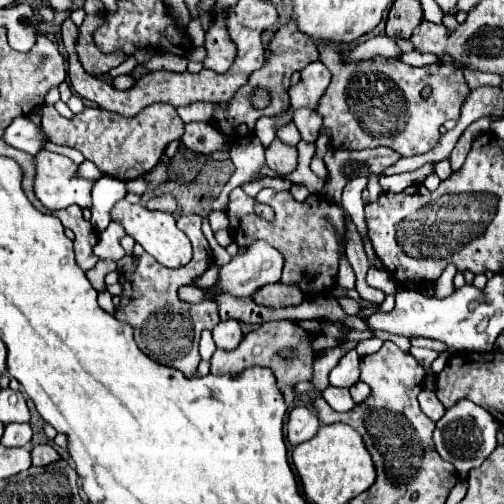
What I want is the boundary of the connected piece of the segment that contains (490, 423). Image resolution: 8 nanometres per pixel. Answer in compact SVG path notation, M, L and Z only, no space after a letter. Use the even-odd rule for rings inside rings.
M461 399L451 409L447 409L445 415L437 421L437 427L433 433L435 449L445 461L449 461L457 469L461 477L465 477L469 469L481 465L497 447L497 431L499 431L499 423L487 409L475 405L473 401Z

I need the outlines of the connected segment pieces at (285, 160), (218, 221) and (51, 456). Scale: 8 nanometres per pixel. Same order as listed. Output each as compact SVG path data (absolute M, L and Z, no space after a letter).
M275 139L265 151L265 159L271 171L275 171L279 177L287 177L297 167L297 149Z
M212 211L207 219L209 219L209 224L213 231L227 229L227 225L229 225L229 221L227 221L227 217L225 217L225 212L223 211Z
M33 445L31 459L33 459L33 465L49 465L51 461L59 459L59 453L51 445Z

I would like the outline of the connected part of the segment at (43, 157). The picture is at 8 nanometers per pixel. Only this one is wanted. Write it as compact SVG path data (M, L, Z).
M41 149L33 159L35 159L35 185L33 185L33 189L35 189L37 199L47 209L65 209L73 203L81 205L83 209L91 207L91 181L75 177L77 165L69 157Z

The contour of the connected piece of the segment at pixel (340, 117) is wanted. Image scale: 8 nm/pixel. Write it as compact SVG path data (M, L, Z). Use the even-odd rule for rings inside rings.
M319 45L319 57L333 73L333 79L319 99L317 113L323 119L323 133L327 133L333 149L367 149L367 147L391 147L403 157L431 151L439 143L439 127L459 117L469 87L463 73L447 63L433 63L423 67L411 67L401 61L375 57L361 63L343 65L339 53L329 45ZM431 85L431 97L423 99L419 91Z

